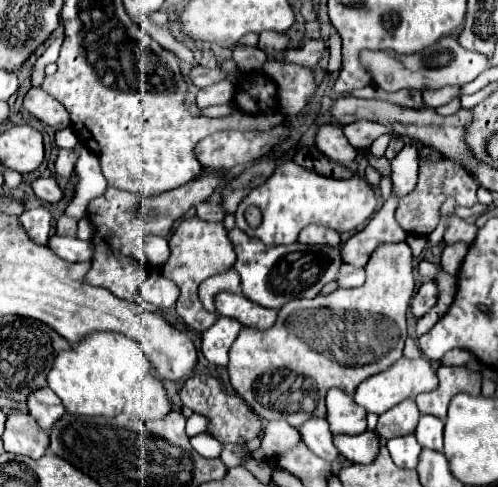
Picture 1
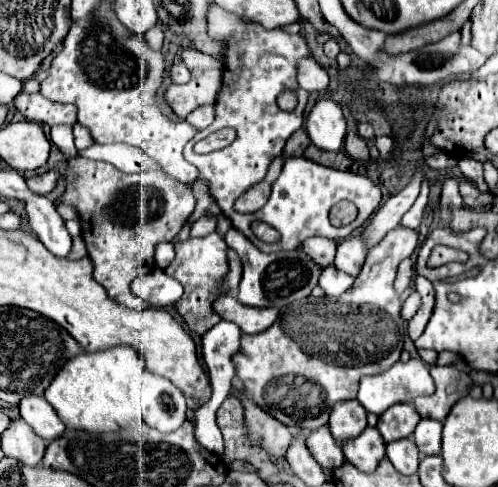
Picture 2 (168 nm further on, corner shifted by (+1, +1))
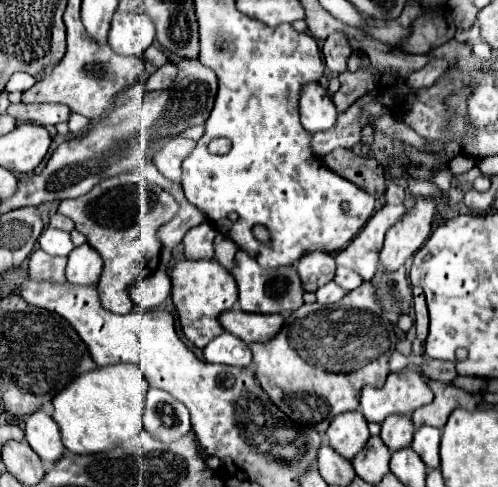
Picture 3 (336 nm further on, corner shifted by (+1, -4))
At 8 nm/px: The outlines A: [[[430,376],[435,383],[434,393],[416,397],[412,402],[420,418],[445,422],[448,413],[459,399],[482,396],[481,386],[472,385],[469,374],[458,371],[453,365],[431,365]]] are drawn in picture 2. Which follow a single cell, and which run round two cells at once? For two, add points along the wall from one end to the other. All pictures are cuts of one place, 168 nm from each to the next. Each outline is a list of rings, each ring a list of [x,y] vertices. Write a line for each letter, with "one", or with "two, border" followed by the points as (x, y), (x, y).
A: one

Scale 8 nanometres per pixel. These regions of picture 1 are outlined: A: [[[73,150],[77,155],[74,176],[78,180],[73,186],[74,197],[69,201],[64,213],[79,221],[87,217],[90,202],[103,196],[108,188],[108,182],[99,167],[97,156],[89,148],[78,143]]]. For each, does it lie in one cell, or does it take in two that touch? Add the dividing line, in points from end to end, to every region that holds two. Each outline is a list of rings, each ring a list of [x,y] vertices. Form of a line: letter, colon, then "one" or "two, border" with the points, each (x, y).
A: one

